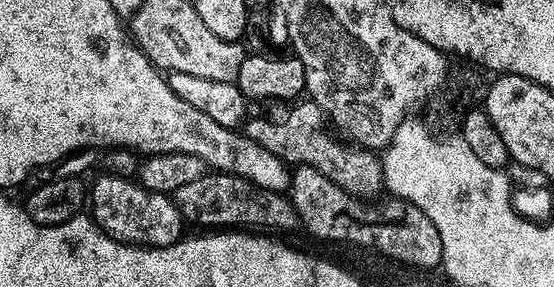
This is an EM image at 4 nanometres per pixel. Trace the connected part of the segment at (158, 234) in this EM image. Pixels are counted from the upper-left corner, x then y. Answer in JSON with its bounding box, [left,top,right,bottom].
[89,172,184,248]

